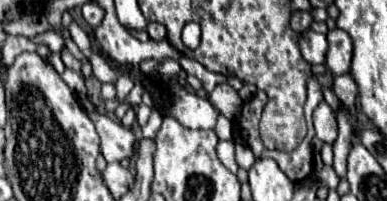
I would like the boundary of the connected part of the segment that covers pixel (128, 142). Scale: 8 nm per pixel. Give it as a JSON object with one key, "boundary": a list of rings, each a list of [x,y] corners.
{"boundary":[[[85,100],[83,106],[97,126],[97,134],[101,138],[101,152],[103,152],[105,160],[119,162],[119,160],[131,158],[135,154],[135,144],[137,144],[135,134],[131,130],[123,128],[115,118],[95,112],[93,104],[89,100]]]}

